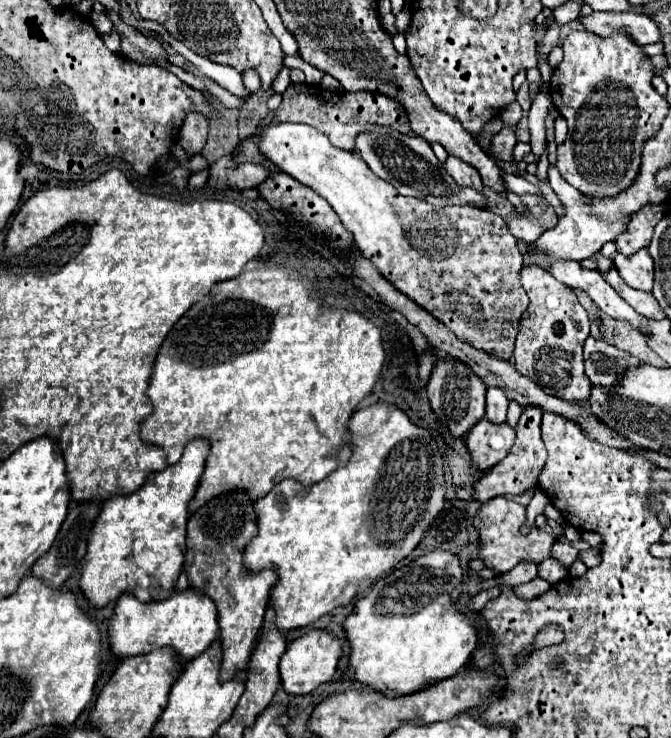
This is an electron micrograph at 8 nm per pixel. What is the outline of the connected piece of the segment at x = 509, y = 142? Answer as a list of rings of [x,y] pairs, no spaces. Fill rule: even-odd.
[[[504,125],[500,133],[496,133],[492,137],[492,149],[490,149],[490,155],[498,161],[506,161],[506,163],[514,163],[514,157],[512,157],[512,151],[514,151],[514,145],[516,145],[516,135],[512,131],[510,125]]]

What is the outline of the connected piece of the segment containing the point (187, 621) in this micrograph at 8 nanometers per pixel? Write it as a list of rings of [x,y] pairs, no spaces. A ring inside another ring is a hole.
[[[194,589],[174,591],[166,601],[160,603],[140,603],[134,595],[122,595],[114,607],[114,615],[108,623],[108,639],[114,657],[126,659],[134,655],[144,655],[154,649],[172,647],[178,663],[186,665],[192,657],[198,657],[216,641],[218,637],[218,617],[216,607],[208,597],[200,597]]]

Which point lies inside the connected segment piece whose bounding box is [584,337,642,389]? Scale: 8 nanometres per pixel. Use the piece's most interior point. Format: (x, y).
(604, 362)

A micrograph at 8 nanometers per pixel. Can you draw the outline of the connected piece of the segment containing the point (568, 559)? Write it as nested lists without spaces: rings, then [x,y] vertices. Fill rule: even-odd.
[[[556,541],[556,545],[552,545],[552,559],[560,561],[560,565],[566,565],[566,569],[570,569],[570,565],[576,557],[578,557],[578,551],[570,543]]]

